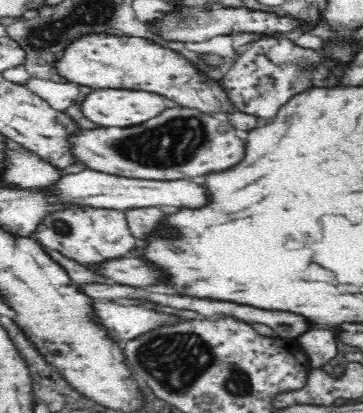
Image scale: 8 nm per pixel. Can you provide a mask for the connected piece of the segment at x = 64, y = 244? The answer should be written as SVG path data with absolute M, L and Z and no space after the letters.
M64 208L64 212L52 212L52 216L48 216L48 220L44 220L44 224L40 224L40 228L32 236L44 248L58 250L92 270L104 260L120 260L120 256L136 246L124 214L118 210L104 212L102 208Z

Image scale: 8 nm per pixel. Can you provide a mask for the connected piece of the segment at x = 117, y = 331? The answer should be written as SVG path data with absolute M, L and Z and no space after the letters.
M112 302L112 304L96 304L92 308L96 308L94 316L98 316L100 320L98 324L106 324L104 328L108 330L108 336L112 340L136 340L146 332L152 332L154 328L178 324L170 316L150 312L144 306L136 304Z

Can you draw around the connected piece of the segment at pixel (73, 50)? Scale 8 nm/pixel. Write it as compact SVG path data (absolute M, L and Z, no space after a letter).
M84 34L76 38L72 44L64 48L64 56L56 60L56 74L62 78L76 82L80 86L88 86L94 90L142 90L162 94L168 102L178 102L180 108L188 106L192 110L204 112L228 112L236 110L234 104L224 96L220 86L202 78L202 74L178 56L174 50L160 48L144 38L134 36L110 36L110 34Z

